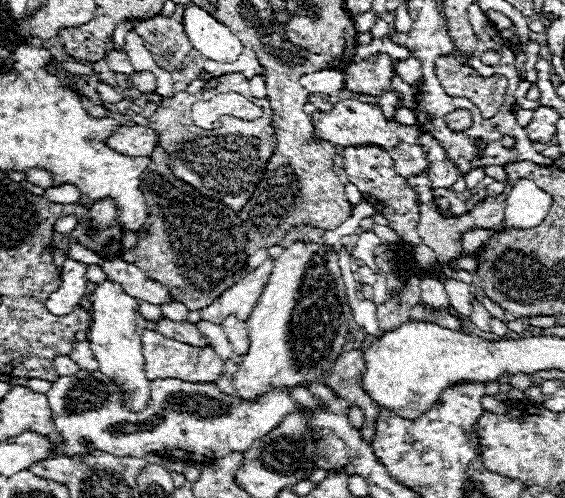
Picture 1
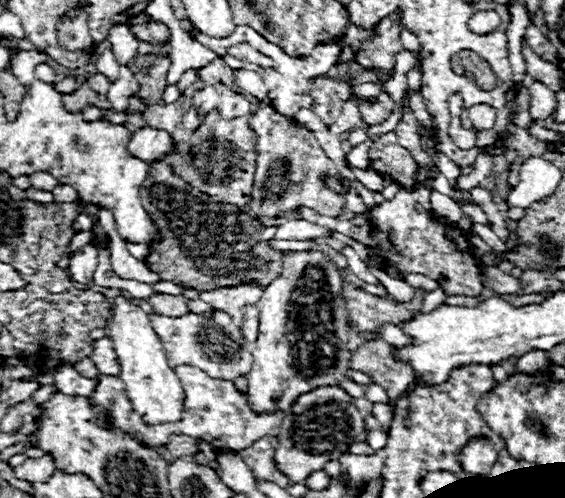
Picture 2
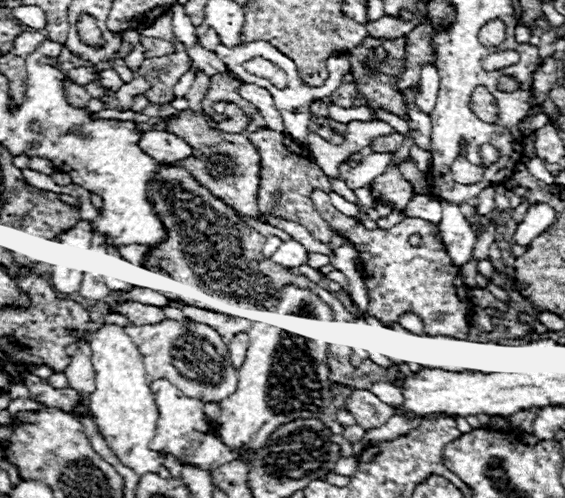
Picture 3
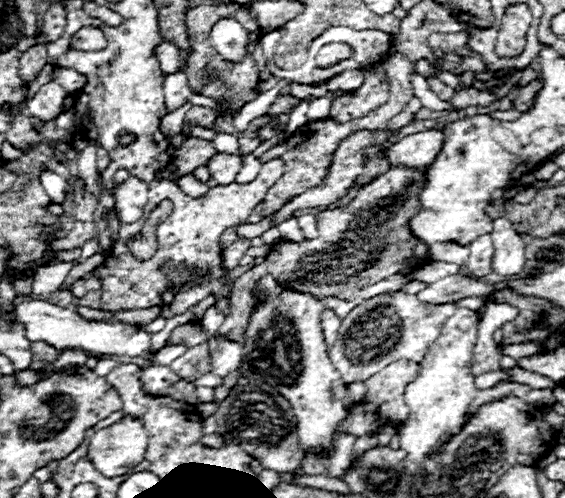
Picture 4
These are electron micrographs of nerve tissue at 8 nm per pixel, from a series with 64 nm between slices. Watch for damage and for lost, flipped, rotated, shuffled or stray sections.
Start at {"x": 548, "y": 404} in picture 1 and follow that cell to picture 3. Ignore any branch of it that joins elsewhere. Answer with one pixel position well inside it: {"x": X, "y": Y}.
{"x": 550, "y": 422}

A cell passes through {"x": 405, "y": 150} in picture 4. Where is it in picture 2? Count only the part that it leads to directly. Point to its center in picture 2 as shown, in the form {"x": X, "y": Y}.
{"x": 146, "y": 143}

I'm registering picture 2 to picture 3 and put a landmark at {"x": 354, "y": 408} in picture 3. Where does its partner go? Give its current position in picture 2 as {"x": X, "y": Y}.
{"x": 376, "y": 364}

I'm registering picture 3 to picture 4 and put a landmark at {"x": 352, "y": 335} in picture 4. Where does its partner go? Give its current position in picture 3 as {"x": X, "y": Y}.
{"x": 217, "y": 361}

